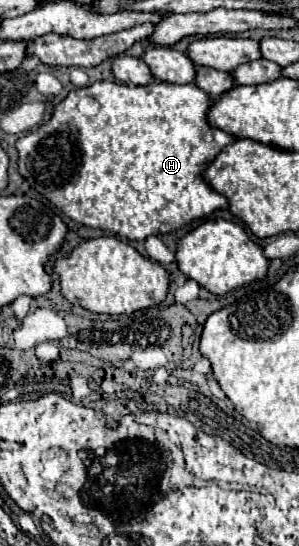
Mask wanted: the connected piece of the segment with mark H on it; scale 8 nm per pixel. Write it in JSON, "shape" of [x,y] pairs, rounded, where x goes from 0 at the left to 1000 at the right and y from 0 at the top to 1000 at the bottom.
{"shape":[[[512,147],[505,154],[485,158],[431,158],[431,154],[391,154],[391,150],[318,150],[304,158],[278,158],[278,161],[244,161],[211,187],[197,187],[171,209],[171,216],[137,227],[124,238],[104,238],[90,245],[77,245],[57,256],[57,275],[64,275],[64,319],[104,333],[104,344],[124,348],[137,359],[151,359],[184,381],[197,381],[217,396],[244,399],[251,407],[278,410],[278,414],[304,414],[304,418],[338,418],[358,425],[378,425],[418,440],[485,440],[492,432],[518,432],[518,429],[559,429],[579,425],[659,399],[686,399],[699,396],[712,385],[759,377],[759,363],[726,355],[719,348],[699,344],[699,337],[672,326],[679,308],[773,260],[786,260],[779,249],[706,234],[692,223],[692,205],[706,194],[706,179],[666,165],[652,154],[559,154],[538,147]]]}

